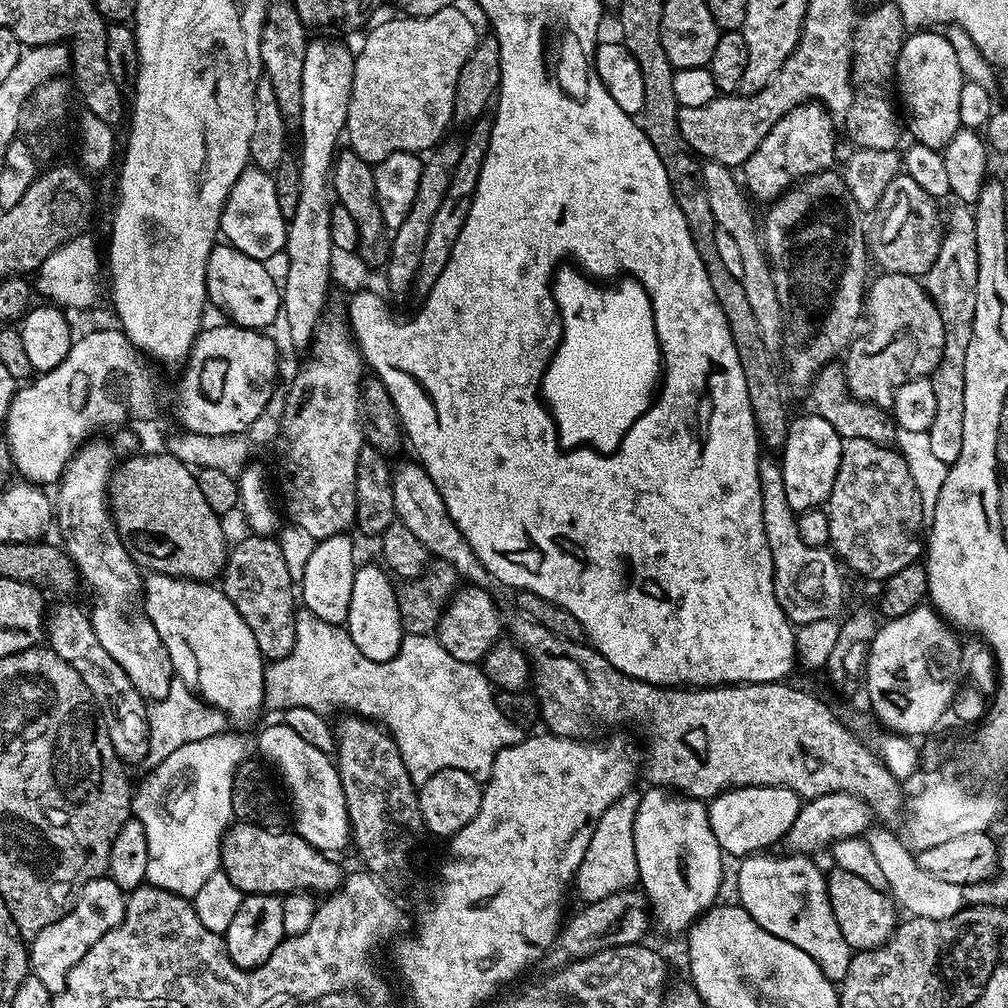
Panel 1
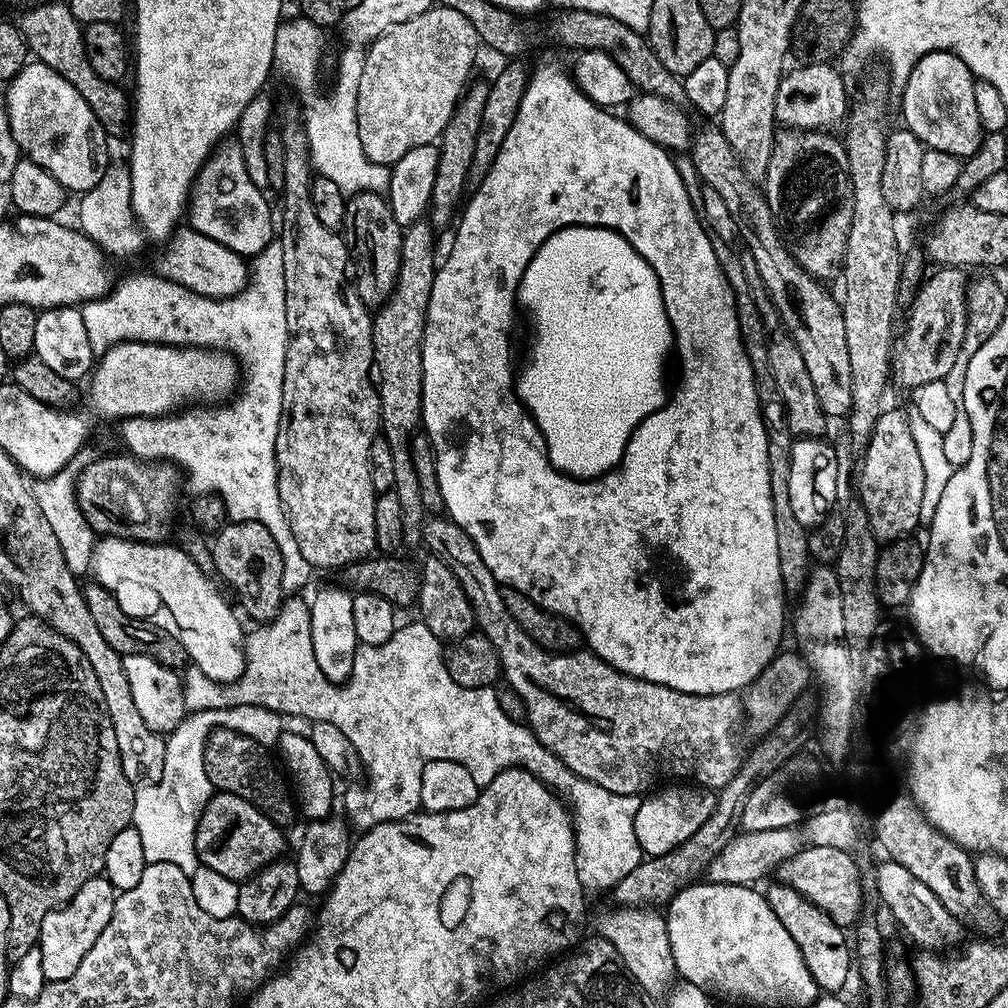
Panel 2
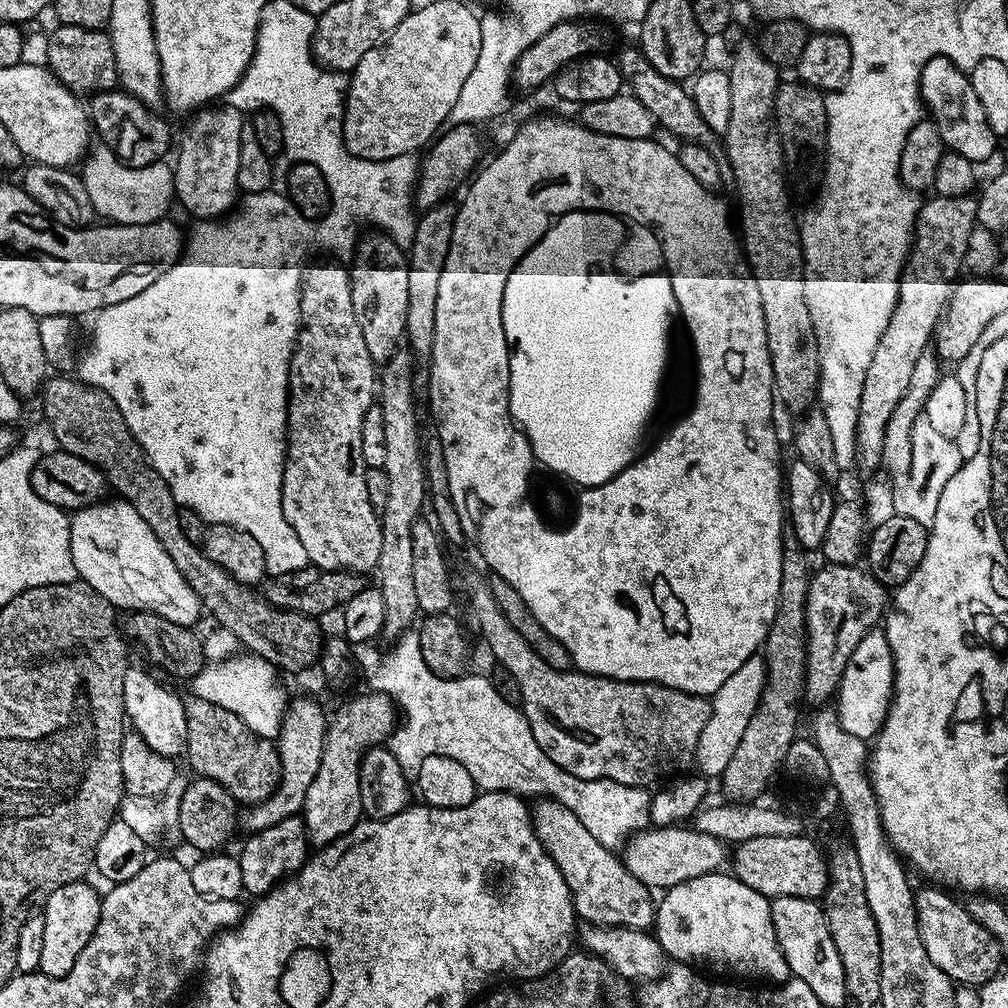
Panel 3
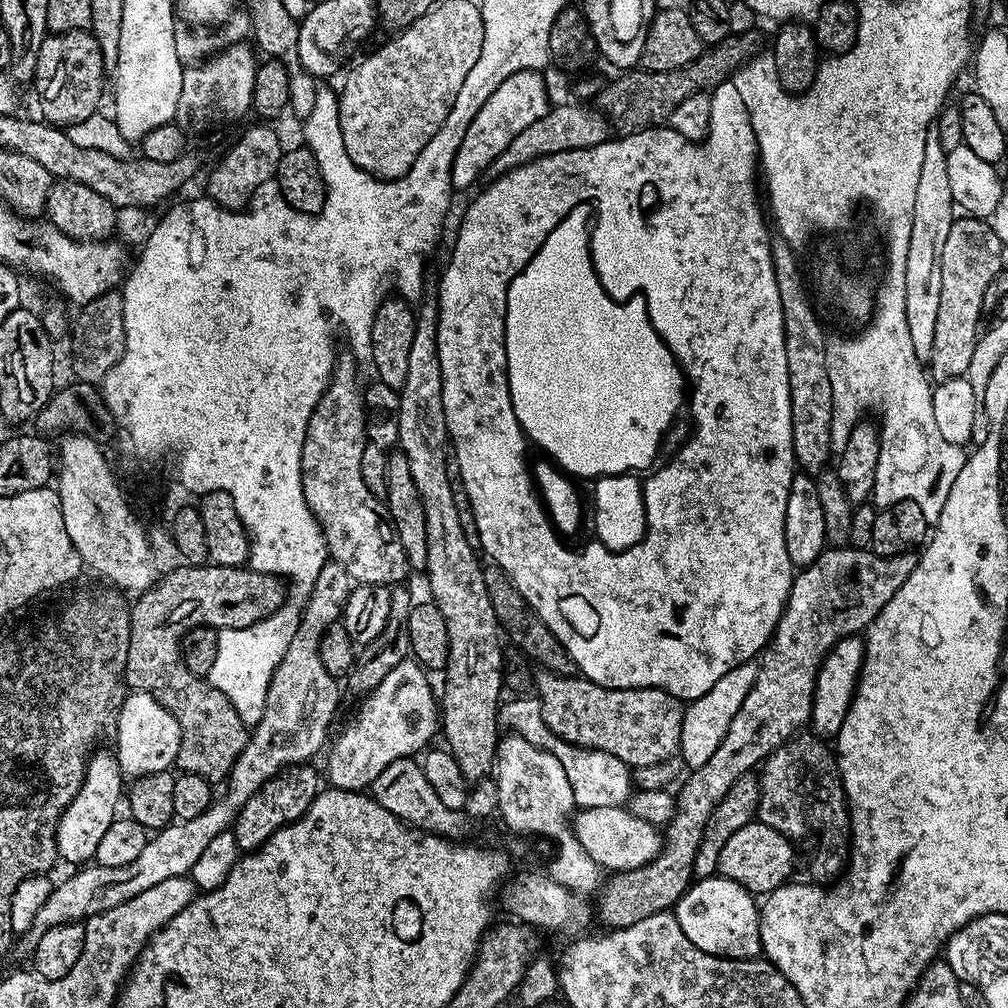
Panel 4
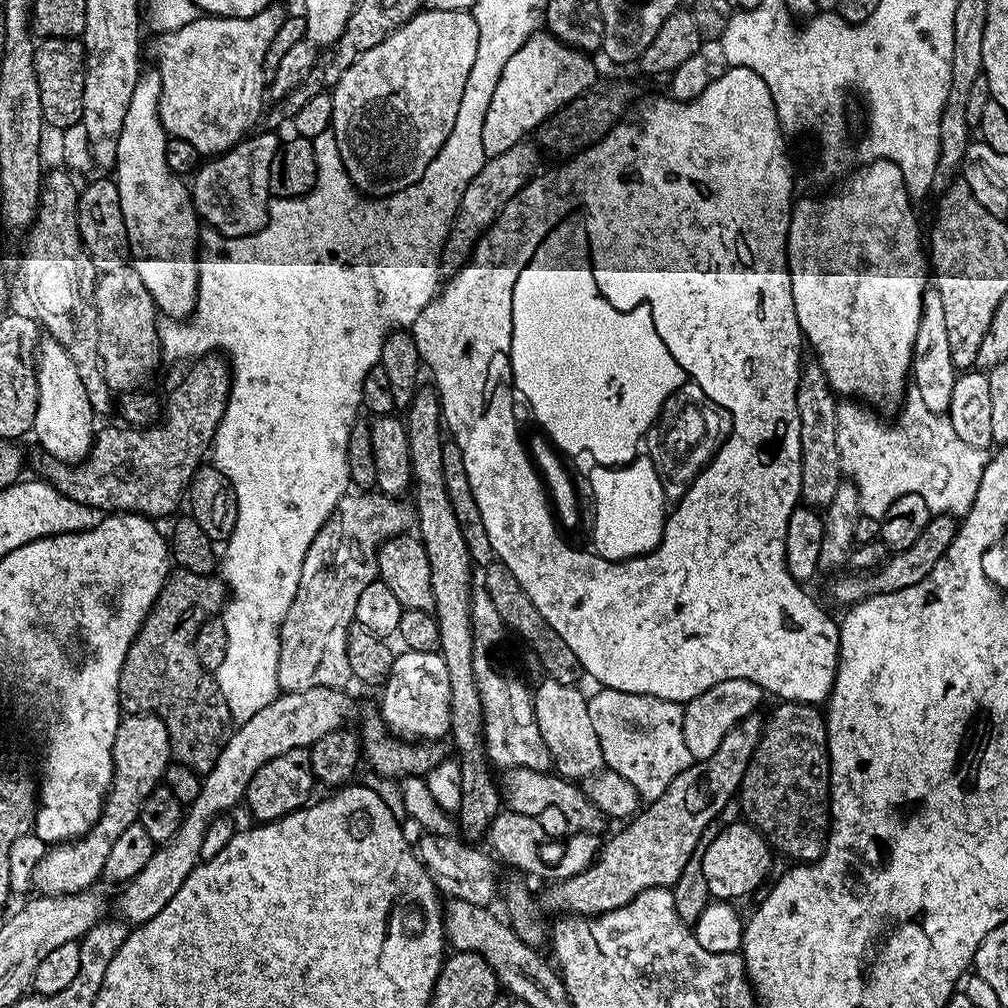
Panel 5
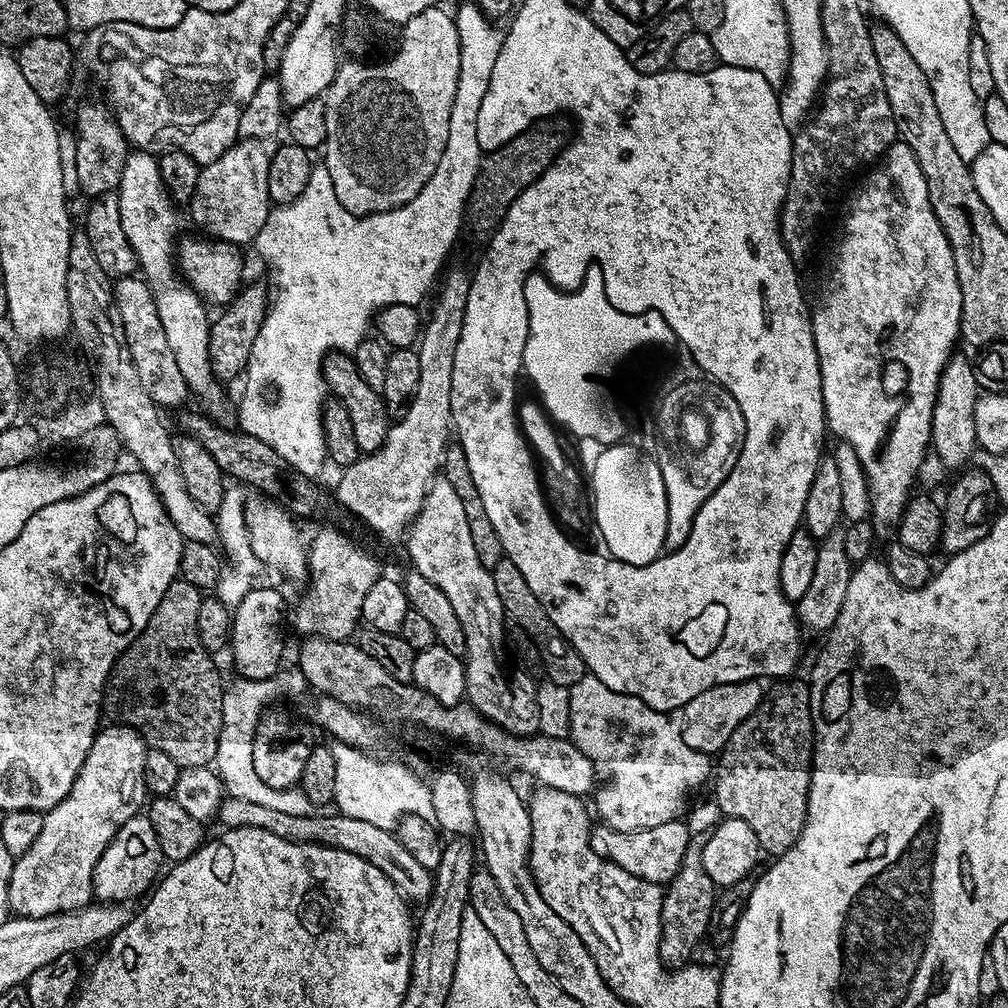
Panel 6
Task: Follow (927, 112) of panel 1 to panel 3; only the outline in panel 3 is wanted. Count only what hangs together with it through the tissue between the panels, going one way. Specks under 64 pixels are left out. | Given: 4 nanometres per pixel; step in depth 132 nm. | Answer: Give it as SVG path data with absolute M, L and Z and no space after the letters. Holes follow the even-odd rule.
M935 56L923 67L920 96L927 111L929 108L929 115L949 151L960 153L975 164L982 163L982 160L988 159L995 152L998 137L986 121L985 110L974 91L971 77L956 67L952 60L945 56Z

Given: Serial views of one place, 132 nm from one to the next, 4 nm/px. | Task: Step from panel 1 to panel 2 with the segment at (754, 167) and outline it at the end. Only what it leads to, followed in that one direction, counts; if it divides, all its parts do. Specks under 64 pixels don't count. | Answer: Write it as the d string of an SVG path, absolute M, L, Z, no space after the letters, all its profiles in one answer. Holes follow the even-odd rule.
M804 62L801 68L785 71L778 86L776 99L776 123L784 128L798 128L805 132L835 129L835 124L843 125L849 113L850 94L844 89L844 80L840 72L828 62Z

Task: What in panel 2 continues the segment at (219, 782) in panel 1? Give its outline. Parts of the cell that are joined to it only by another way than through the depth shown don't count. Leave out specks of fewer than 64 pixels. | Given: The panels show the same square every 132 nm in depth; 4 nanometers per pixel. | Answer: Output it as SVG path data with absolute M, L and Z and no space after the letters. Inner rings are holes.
M239 704L233 708L211 708L205 712L193 712L185 715L179 726L167 733L166 766L162 766L162 778L158 778L156 784L141 784L136 788L131 827L136 828L142 837L143 854L146 855L148 863L170 862L171 865L178 866L189 876L199 868L200 863L196 852L198 818L208 799L214 795L214 789L204 765L204 747L208 741L208 735L217 726L246 734L250 738L254 738L257 744L265 746L279 745L280 736L286 730L285 721L279 712L271 712L270 709L261 708L258 704Z

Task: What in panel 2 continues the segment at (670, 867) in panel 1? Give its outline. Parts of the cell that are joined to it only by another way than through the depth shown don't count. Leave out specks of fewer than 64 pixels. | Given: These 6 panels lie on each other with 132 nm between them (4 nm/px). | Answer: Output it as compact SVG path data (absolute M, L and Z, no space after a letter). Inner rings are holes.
M691 782L673 785L673 788L645 795L638 806L638 814L634 814L634 834L645 857L661 856L686 842L710 818L715 808L717 793L713 789L701 788Z

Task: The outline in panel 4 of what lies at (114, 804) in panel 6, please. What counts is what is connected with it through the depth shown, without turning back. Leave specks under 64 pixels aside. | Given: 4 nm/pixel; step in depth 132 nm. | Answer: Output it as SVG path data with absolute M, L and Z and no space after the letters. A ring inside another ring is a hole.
M129 691L116 713L114 755L125 777L135 778L169 771L175 765L181 740L180 723L153 696L145 692Z

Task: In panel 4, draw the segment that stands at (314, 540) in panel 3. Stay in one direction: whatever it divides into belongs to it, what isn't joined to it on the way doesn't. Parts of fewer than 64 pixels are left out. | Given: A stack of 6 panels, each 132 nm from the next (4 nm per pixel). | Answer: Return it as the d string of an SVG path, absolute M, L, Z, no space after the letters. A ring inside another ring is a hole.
M351 355L335 361L328 389L322 394L318 406L308 423L306 438L302 446L302 486L304 500L320 525L324 540L328 544L331 559L342 565L356 584L399 585L410 574L406 550L398 542L394 522L388 513L388 506L381 497L366 490L362 482L362 450L366 443L364 434L364 401L361 385L356 385L357 361Z

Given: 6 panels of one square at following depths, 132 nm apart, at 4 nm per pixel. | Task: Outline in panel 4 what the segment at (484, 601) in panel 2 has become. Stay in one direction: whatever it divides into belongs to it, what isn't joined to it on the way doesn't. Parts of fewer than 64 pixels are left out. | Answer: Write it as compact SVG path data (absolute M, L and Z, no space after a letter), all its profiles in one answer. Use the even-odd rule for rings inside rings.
M540 670L534 676L540 713L546 726L565 744L614 754L629 769L653 768L680 750L685 705L660 688L607 688L579 675L558 676Z

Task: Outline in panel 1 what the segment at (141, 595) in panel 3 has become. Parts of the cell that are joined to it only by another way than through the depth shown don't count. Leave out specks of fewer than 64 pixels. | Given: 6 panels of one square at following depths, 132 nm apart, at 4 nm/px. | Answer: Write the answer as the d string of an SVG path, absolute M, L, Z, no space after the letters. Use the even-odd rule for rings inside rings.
M157 572L145 575L142 580L142 611L154 630L158 630L158 638L162 638L170 654L173 673L184 680L186 686L205 704L211 704L219 712L236 720L248 720L262 708L266 661L258 650L258 642L254 642L250 626L246 626L242 614L234 610L234 602L230 602L230 598L226 598L226 594L215 583L185 580Z

